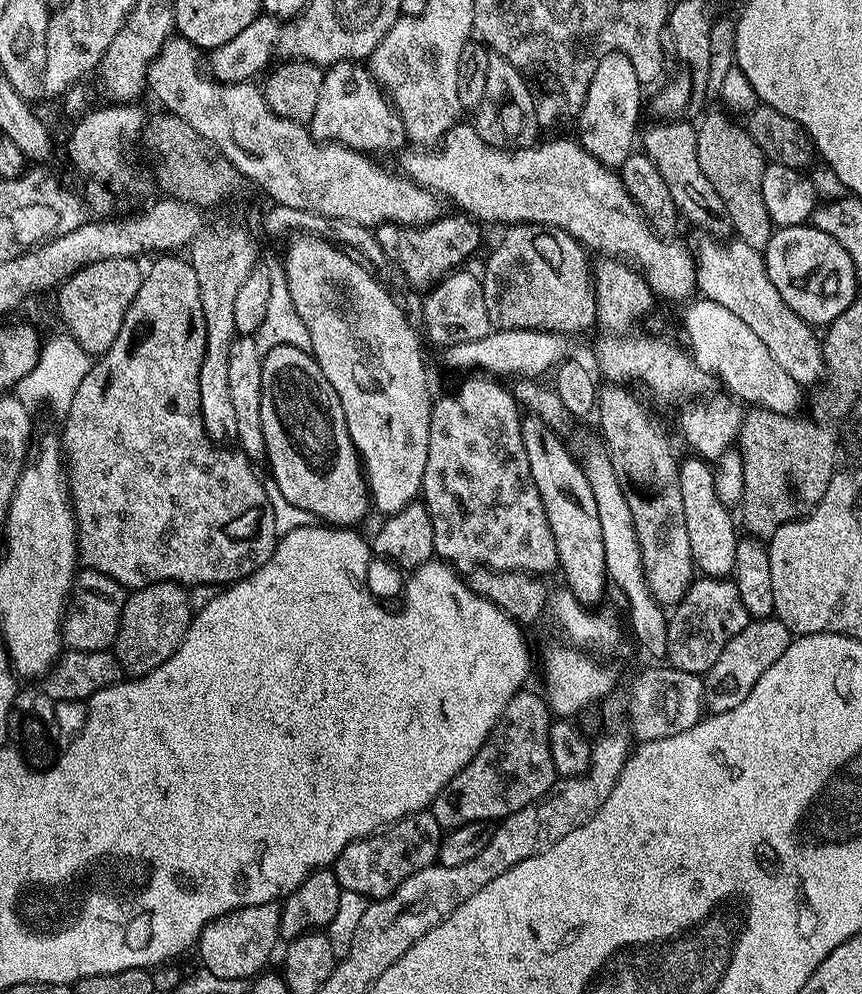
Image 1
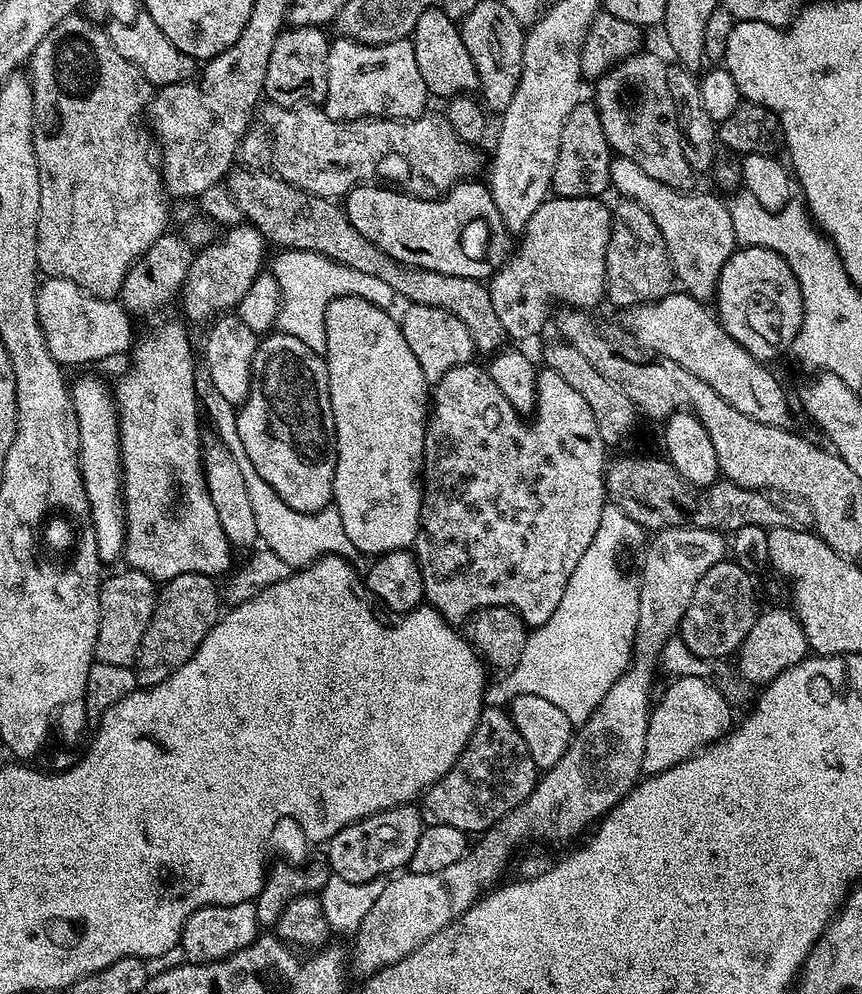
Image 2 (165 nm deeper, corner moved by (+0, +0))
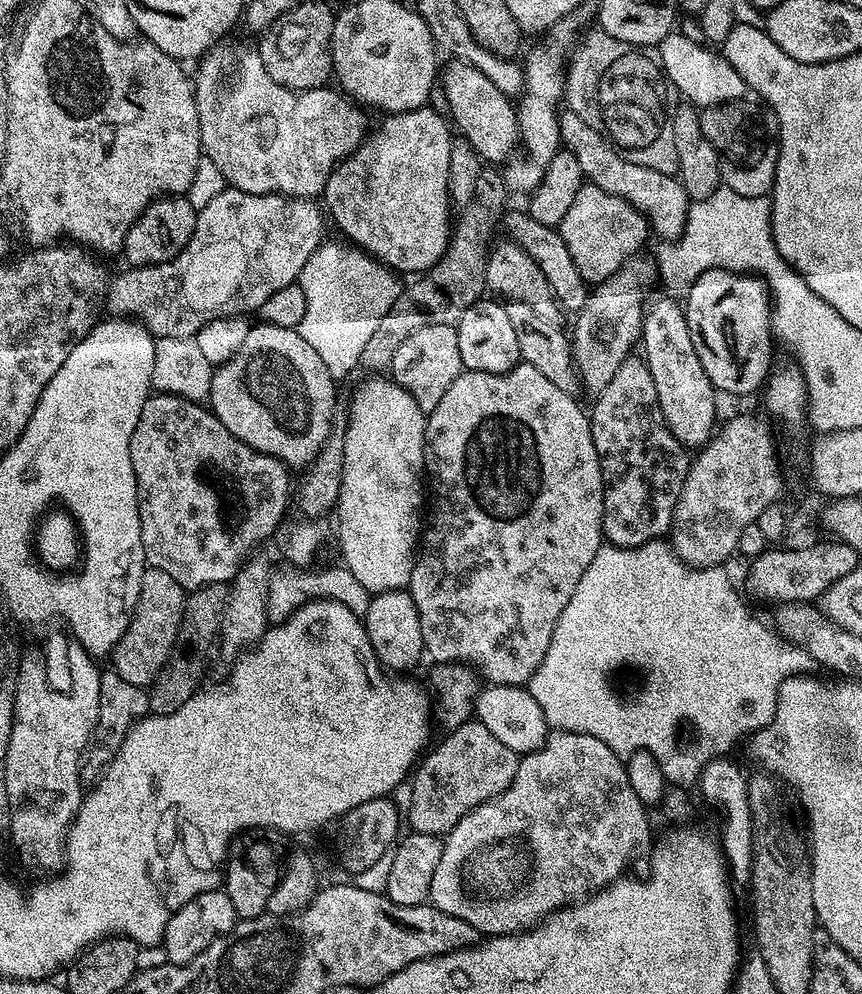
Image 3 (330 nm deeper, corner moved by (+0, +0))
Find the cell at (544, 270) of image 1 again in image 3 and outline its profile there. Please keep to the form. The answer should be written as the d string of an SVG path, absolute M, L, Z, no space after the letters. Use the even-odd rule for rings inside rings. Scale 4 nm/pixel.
M585 182L578 194L574 194L574 203L566 210L558 231L570 250L570 258L574 258L574 266L578 266L580 277L595 286L610 278L623 262L641 251L640 243L650 236L650 225L630 202Z

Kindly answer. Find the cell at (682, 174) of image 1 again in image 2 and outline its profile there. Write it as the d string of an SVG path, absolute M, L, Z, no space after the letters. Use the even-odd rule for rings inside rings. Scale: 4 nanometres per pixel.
M647 50L627 56L621 64L616 64L595 81L594 103L613 153L630 158L630 162L638 162L650 178L666 186L688 190L693 187L694 173L690 163L686 162L684 138L680 134L674 101L670 98L668 67Z

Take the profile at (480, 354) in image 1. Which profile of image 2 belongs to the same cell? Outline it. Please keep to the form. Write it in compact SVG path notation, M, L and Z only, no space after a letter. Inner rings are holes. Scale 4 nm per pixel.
M673 290L668 296L662 297L652 303L639 304L636 307L629 307L628 328L632 331L631 339L640 347L645 348L648 352L656 352L659 356L670 358L670 362L678 362L694 378L702 378L710 390L718 390L734 410L742 410L750 418L754 418L763 424L785 423L784 419L788 416L788 400L784 397L784 388L776 381L776 376L764 364L759 364L750 353L743 347L741 341L733 339L731 334L721 326L719 319L711 311L708 312L703 303L689 296L683 290Z

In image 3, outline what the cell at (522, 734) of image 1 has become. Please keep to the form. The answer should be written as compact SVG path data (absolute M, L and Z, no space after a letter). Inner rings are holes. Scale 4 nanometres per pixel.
M470 719L465 724L451 729L447 735L448 737L436 749L433 747L415 765L411 773L412 793L408 796L406 820L407 823L408 820L412 823L410 826L412 832L443 837L451 832L454 826L458 826L458 822L462 822L466 814L470 814L479 804L485 804L488 800L493 800L495 796L502 795L510 786L510 782L514 782L514 774L520 765L520 756L514 750L510 750L510 746L498 742L498 738L494 738L494 734L490 734L490 730L486 730L486 726L482 726L479 720Z

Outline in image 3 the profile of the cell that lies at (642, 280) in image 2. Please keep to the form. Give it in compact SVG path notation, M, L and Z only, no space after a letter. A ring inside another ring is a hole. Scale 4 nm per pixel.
M644 255L630 257L610 278L593 287L593 294L583 302L574 328L570 330L577 377L593 394L611 387L614 374L629 359L632 346L643 337L646 298L652 286L659 283L655 257Z

